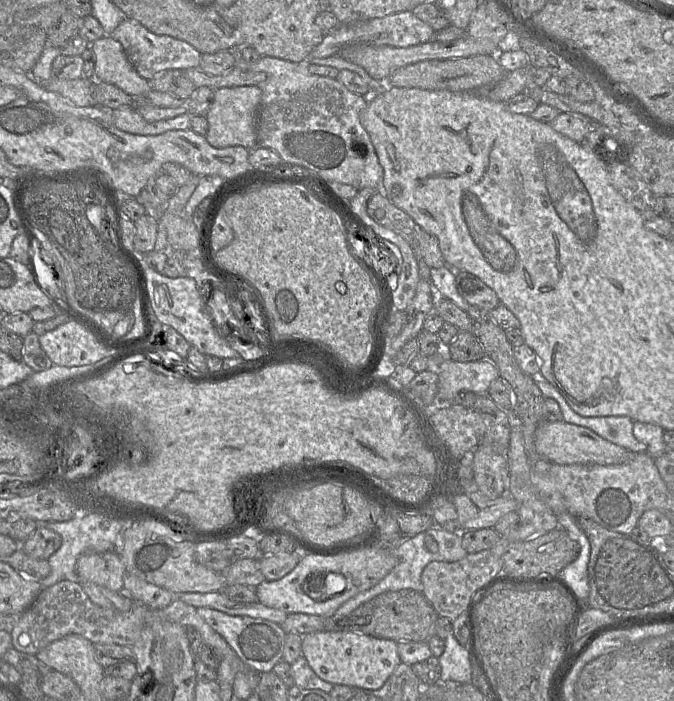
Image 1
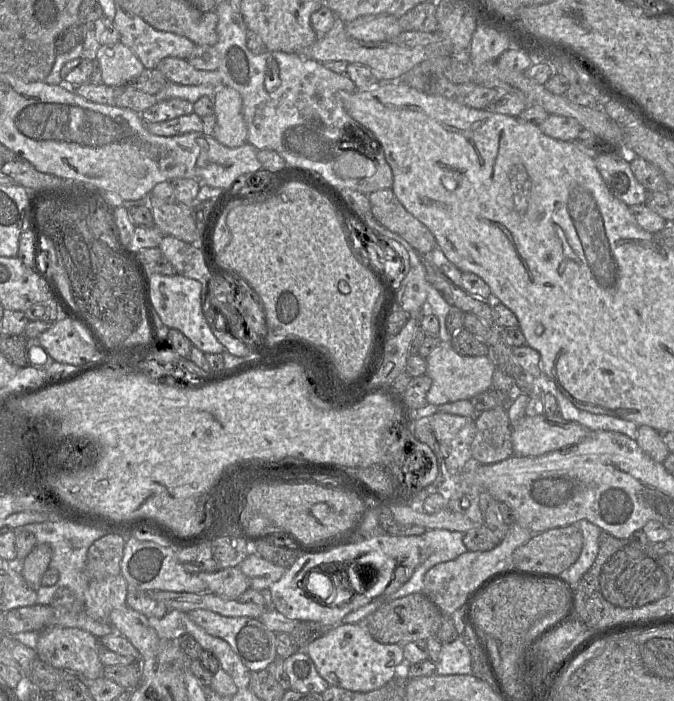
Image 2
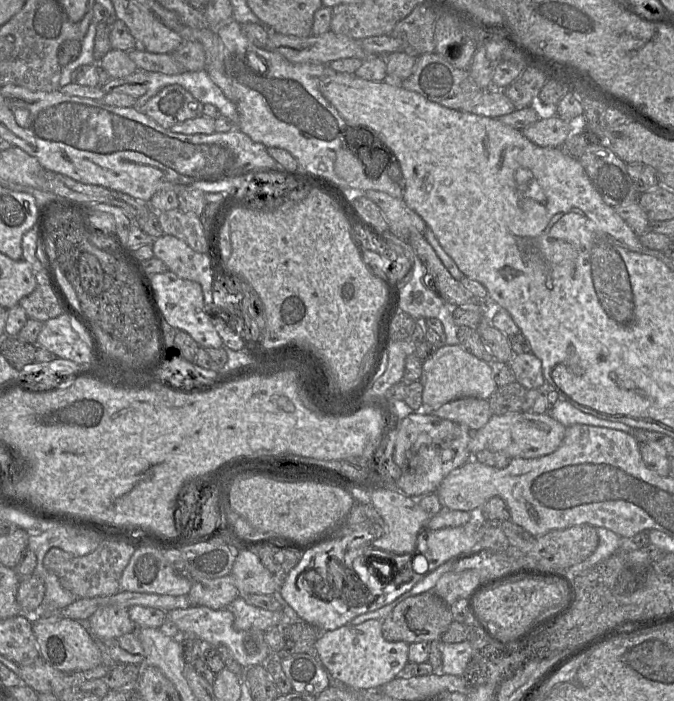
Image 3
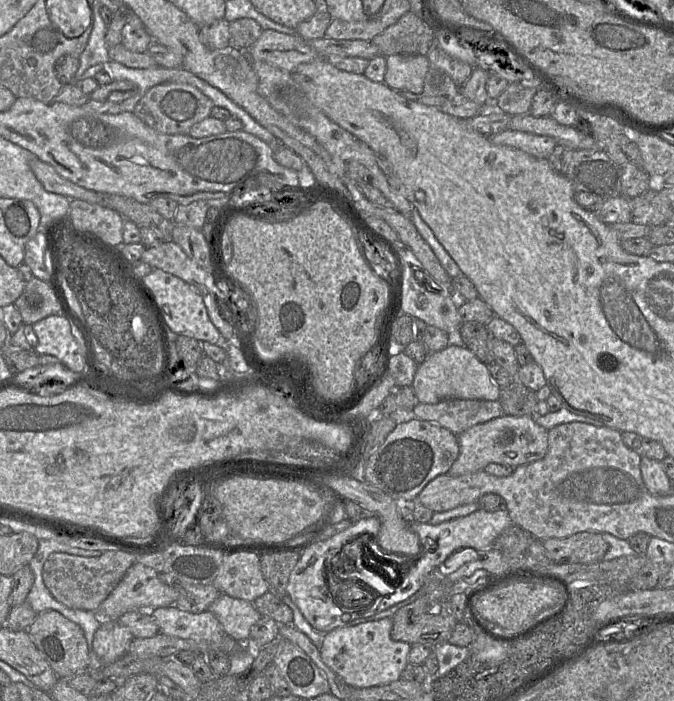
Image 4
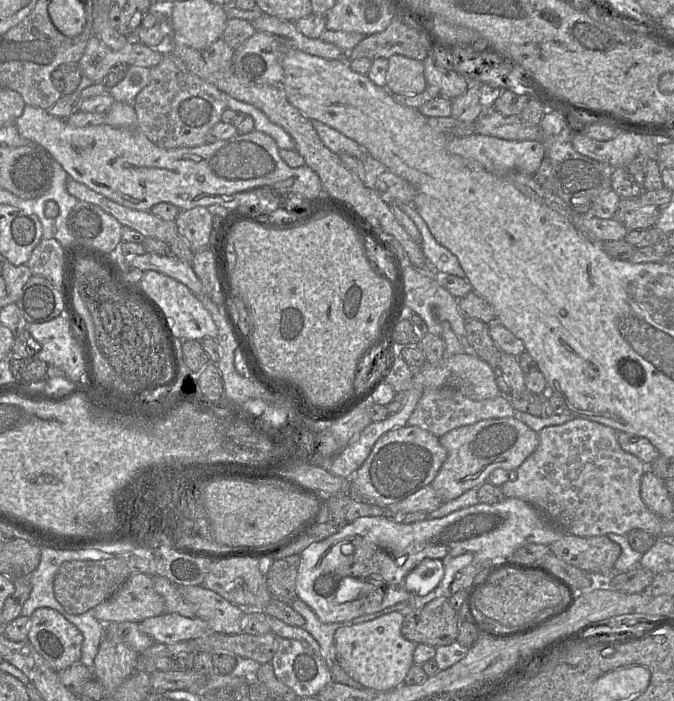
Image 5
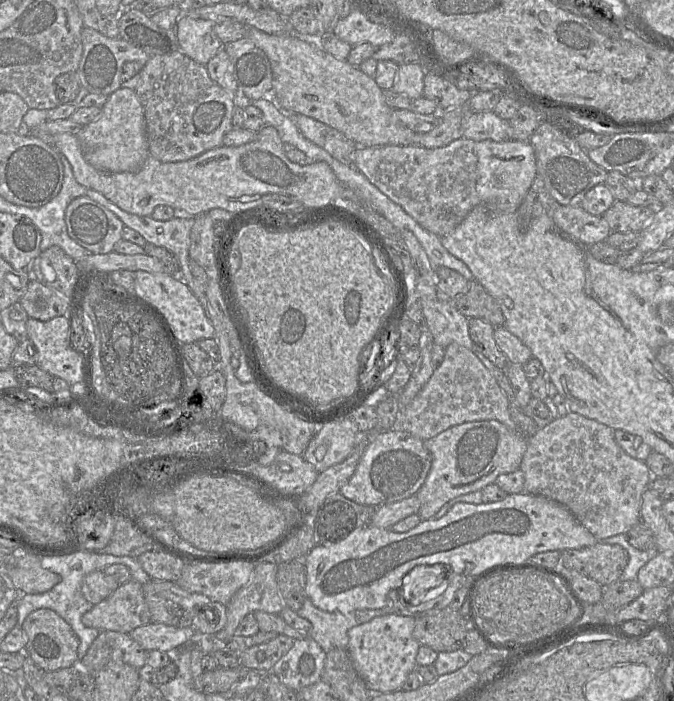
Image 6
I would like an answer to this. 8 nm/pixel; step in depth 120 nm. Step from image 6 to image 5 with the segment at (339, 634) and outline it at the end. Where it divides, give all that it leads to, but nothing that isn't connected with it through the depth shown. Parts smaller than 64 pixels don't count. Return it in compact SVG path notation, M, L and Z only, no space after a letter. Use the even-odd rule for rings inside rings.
M297 598L290 605L305 619L303 628L317 641L321 650L321 658L324 661L337 662L334 635L341 626L352 626L351 621L343 623L323 623L314 611L301 599Z

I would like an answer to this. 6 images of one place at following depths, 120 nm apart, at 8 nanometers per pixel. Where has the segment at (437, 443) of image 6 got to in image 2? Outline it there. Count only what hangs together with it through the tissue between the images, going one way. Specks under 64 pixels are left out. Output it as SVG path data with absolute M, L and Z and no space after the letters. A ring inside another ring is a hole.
M524 416L512 426L511 441L515 456L537 457L571 447L583 440L590 430L561 416Z

